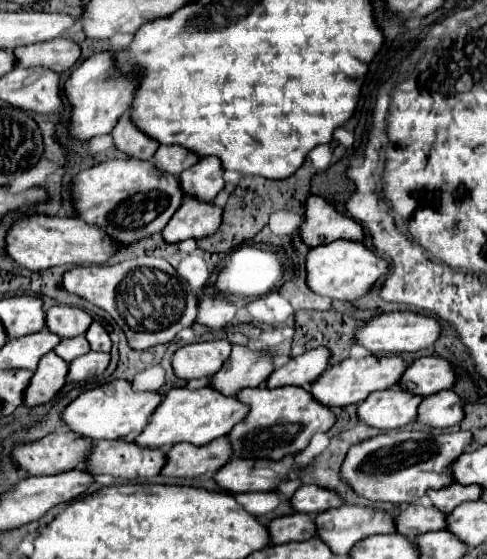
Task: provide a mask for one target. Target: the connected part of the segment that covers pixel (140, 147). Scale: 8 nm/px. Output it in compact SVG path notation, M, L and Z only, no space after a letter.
M120 117L118 125L112 129L112 139L114 139L114 147L120 149L122 153L126 153L132 159L140 159L140 161L150 161L158 149L156 141L148 141L144 137L144 133L138 133L138 129L134 125L128 125L128 117Z

